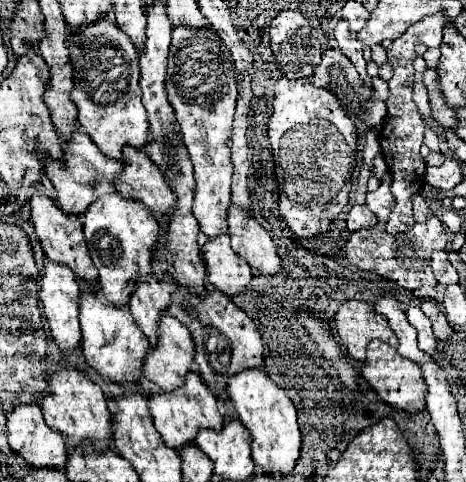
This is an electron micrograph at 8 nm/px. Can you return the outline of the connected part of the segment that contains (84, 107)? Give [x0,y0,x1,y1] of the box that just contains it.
[65,16,149,160]

